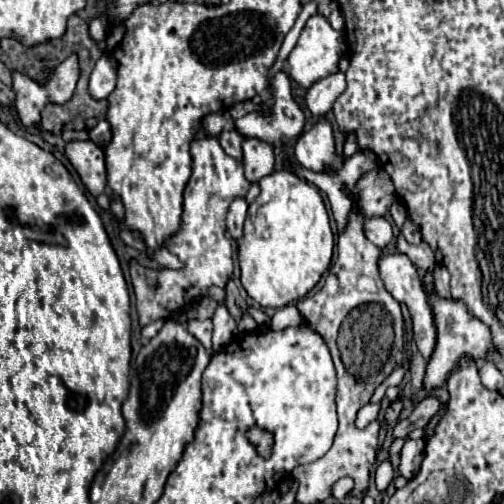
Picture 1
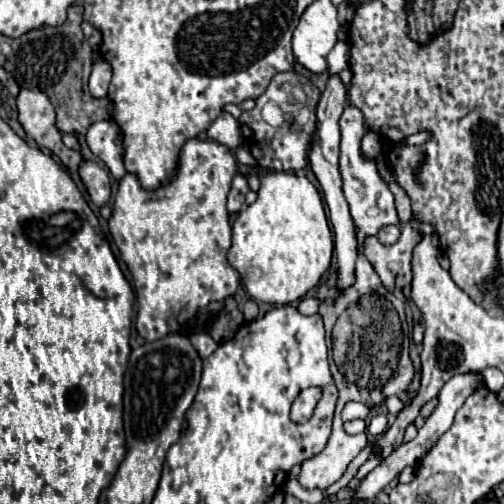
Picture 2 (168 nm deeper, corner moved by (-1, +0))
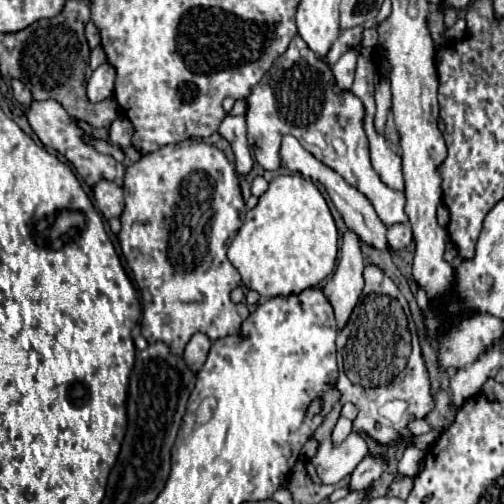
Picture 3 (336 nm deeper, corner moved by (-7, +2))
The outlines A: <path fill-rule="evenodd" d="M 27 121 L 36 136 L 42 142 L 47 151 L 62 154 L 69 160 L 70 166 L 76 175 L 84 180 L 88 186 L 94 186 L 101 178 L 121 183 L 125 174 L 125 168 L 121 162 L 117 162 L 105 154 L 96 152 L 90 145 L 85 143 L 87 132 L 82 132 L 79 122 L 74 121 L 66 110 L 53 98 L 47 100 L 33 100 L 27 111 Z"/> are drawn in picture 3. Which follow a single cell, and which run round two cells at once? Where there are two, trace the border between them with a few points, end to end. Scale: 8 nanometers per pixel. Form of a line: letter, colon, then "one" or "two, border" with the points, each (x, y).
A: one

